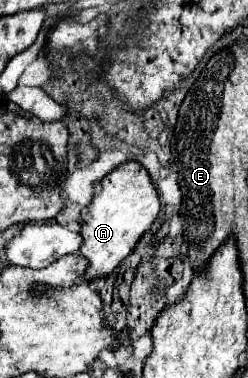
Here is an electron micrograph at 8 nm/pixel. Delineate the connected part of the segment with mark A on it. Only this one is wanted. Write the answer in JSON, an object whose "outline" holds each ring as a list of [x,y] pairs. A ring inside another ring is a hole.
{"outline":[[[126,161],[100,181],[100,191],[94,193],[86,209],[88,215],[82,219],[80,227],[80,255],[88,261],[84,279],[92,281],[110,275],[122,263],[122,259],[126,259],[134,251],[142,233],[148,231],[156,221],[160,201],[148,171],[138,161]]]}

